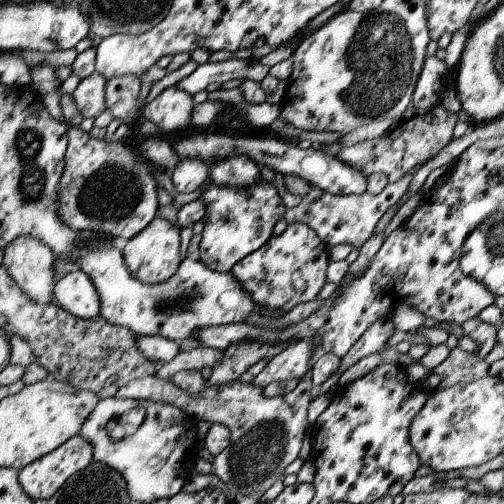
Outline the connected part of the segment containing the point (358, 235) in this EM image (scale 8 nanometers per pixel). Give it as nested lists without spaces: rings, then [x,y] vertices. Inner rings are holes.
[[[406,174],[400,182],[385,185],[382,192],[376,195],[368,191],[360,196],[323,193],[318,200],[312,200],[312,202],[304,199],[297,207],[287,208],[283,218],[287,224],[302,222],[302,224],[310,225],[324,241],[332,246],[352,244],[355,249],[359,249],[372,236],[374,228],[378,226],[378,220],[384,216],[388,208],[400,201],[412,177],[413,174]]]

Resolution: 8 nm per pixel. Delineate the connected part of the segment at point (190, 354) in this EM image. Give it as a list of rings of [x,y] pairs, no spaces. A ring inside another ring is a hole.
[[[204,346],[192,348],[192,350],[179,350],[174,359],[158,367],[158,374],[164,380],[170,380],[176,372],[214,368],[224,358],[224,351],[220,348],[208,348]]]

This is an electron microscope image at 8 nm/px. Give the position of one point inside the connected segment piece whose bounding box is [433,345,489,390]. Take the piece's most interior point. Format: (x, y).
(460, 366)

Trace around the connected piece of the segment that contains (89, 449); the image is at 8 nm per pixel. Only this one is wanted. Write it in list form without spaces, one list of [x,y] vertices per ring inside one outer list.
[[[74,435],[66,443],[61,444],[55,451],[49,452],[42,458],[36,459],[34,463],[19,471],[18,480],[24,492],[33,501],[49,499],[56,494],[56,491],[67,482],[76,472],[83,471],[94,460],[94,446],[84,437]]]

